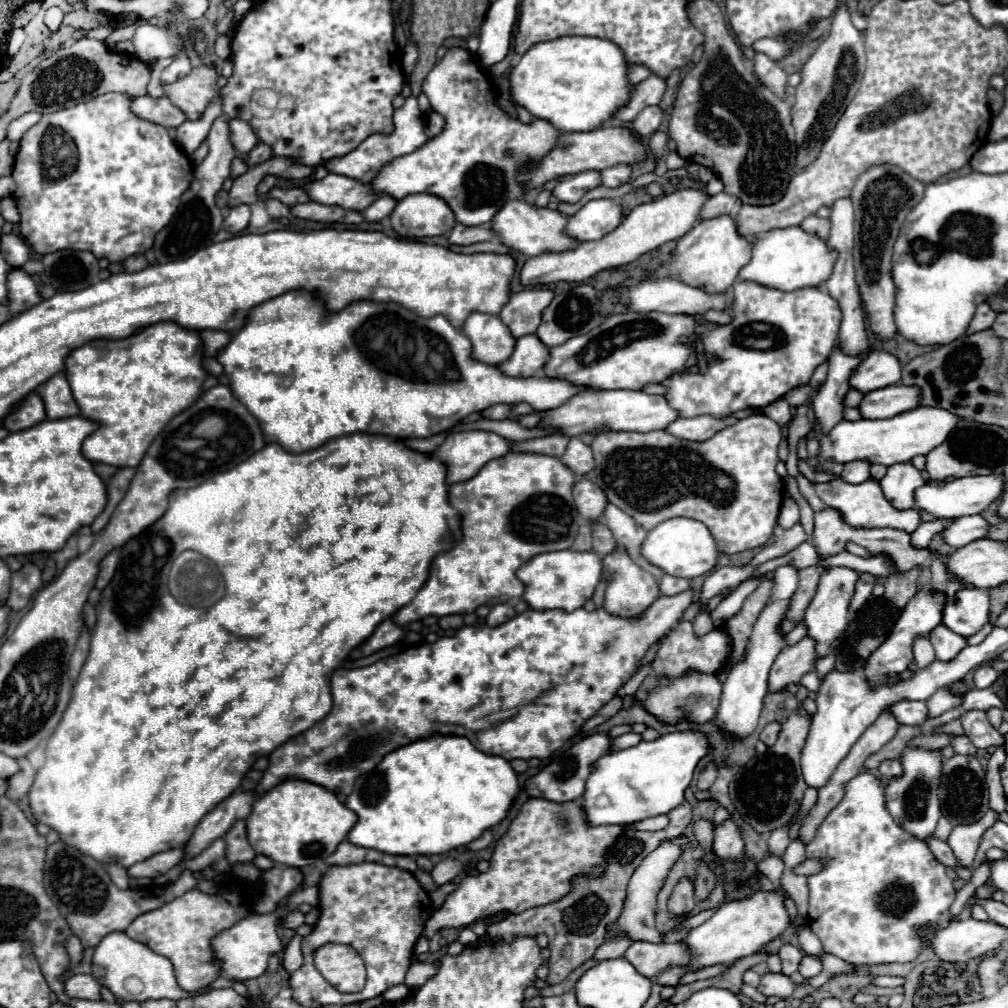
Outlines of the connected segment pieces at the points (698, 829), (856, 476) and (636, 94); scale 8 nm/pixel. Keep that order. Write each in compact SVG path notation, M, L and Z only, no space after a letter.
M700 819L694 823L694 835L696 835L696 841L706 849L706 853L712 851L712 839L714 839L714 827L712 823Z
M852 461L848 465L844 465L844 471L840 473L840 479L852 485L864 483L866 479L870 479L870 465L868 461Z
M650 75L646 81L638 83L632 91L630 91L630 99L624 107L620 107L612 119L614 121L620 121L620 123L630 123L644 107L648 105L658 105L658 101L662 99L662 93L666 89L666 81L656 77L656 75Z

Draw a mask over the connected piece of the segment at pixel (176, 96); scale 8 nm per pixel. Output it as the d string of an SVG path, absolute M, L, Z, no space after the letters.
M198 65L190 71L188 77L172 85L164 85L164 91L166 91L166 97L186 115L186 119L196 121L202 117L208 103L218 91L216 79L218 79L218 73L214 67Z

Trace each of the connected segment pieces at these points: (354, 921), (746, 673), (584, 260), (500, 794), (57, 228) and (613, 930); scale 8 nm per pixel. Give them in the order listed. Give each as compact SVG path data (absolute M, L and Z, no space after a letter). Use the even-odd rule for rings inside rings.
M358 863L346 867L328 867L320 883L320 917L312 931L302 937L304 965L290 973L288 985L292 989L292 999L304 1007L324 1007L324 1005L348 1005L360 1003L382 995L386 989L404 983L406 971L410 967L414 943L424 931L424 923L432 915L430 899L412 873L386 867L380 863ZM326 943L352 945L364 959L368 979L360 993L340 993L332 989L324 977L320 977L314 967L314 951Z
M778 567L774 571L772 601L760 613L760 617L756 621L744 657L740 659L740 663L736 663L732 667L728 679L722 685L722 699L720 699L720 707L718 707L718 715L716 715L716 727L720 727L724 733L728 733L736 739L746 739L748 735L752 735L756 731L758 717L760 717L760 711L762 711L762 703L764 703L764 697L768 693L768 689L766 689L768 669L772 667L772 661L776 659L776 655L780 653L780 649L786 643L784 635L780 633L780 625L782 625L784 613L788 609L790 597L796 591L796 585L798 585L798 569Z
M676 189L674 193L638 205L632 209L632 213L624 217L624 221L612 233L604 235L598 241L584 241L576 245L576 249L566 249L560 253L546 251L536 257L528 257L524 267L520 269L520 283L522 285L548 285L556 281L582 283L594 277L602 269L612 269L612 267L632 263L640 255L660 247L662 243L684 237L684 233L688 233L694 227L700 213L700 205L704 205L706 199L708 195L702 193L700 189Z
M432 735L424 741L416 741L412 745L406 745L406 747L400 747L392 753L388 753L382 763L376 765L374 771L370 771L366 777L360 777L354 785L354 791L348 795L346 799L346 807L350 807L356 815L358 815L358 823L350 829L348 833L348 841L352 845L358 845L358 847L366 847L366 849L376 849L380 853L388 853L388 855L442 855L442 853L448 853L456 847L462 847L468 845L470 841L478 839L486 829L490 827L496 827L508 813L514 797L518 793L518 779L516 779L516 773L514 769L510 767L510 763L502 757L494 757L494 755L486 755L482 751L478 751L466 737L444 737L444 735Z
M104 93L100 97L94 97L96 101L86 101L80 105L74 105L70 109L62 109L50 115L42 115L42 119L30 127L22 141L20 141L20 151L16 155L14 161L14 171L12 177L16 181L16 193L14 193L14 201L18 205L18 211L22 215L20 221L20 233L22 237L32 245L32 249L38 255L48 255L48 253L56 253L62 249L78 249L78 251L90 251L94 253L94 257L102 259L110 259L110 261L124 261L130 255L136 253L146 253L152 243L154 237L160 229L164 229L164 225L168 225L168 221L172 219L172 215L176 213L178 205L180 205L180 197L184 193L184 189L188 189L190 181L192 181L192 163L186 157L186 153L182 153L178 149L178 145L172 141L172 137L168 135L168 129L150 121L144 121L140 117L136 117L130 109L128 109L128 101L130 97L124 93Z
M678 835L674 839L662 841L650 855L644 857L644 861L636 867L636 871L632 873L632 877L628 881L628 889L626 889L626 899L624 899L622 913L618 915L618 919L614 923L610 923L606 927L606 941L616 939L616 937L628 937L632 941L652 941L652 943L660 943L662 941L662 935L654 927L656 899L658 899L660 889L666 883L666 877L668 877L670 869L674 867L674 863L680 859L680 855L684 853L684 849L688 845L690 845L690 839L686 835Z

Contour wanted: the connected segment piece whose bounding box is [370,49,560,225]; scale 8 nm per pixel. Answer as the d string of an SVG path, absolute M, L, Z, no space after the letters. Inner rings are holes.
M450 49L446 53L446 57L442 61L438 61L436 67L428 73L428 77L424 79L422 91L430 99L432 109L446 119L444 131L440 135L436 135L434 139L430 139L420 149L384 165L378 171L378 175L370 181L370 189L380 195L390 195L396 201L404 199L406 195L414 195L414 193L430 193L448 203L448 207L454 211L458 223L484 225L496 215L496 211L500 209L500 205L504 205L506 199L520 199L526 193L526 189L522 185L516 185L514 169L540 161L552 147L556 147L560 133L548 121L542 121L542 119L532 119L532 123L528 123L528 125L520 123L518 119L510 119L508 113L502 111L494 103L492 89L490 89L486 75L480 71L472 53L466 49ZM506 149L512 151L512 157L506 155Z

